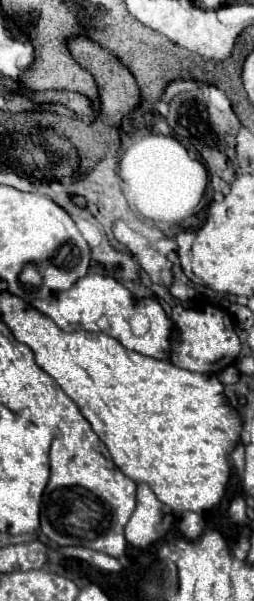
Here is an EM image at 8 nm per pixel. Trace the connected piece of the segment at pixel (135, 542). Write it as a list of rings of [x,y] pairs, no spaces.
[[[145,483],[137,485],[137,507],[125,525],[125,539],[133,547],[151,545],[167,533],[163,523],[165,515],[167,507],[155,497],[151,487]]]

